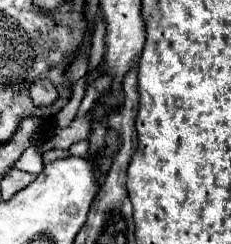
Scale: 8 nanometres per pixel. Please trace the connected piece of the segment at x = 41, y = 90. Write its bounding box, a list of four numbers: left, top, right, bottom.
[28,78,58,106]

